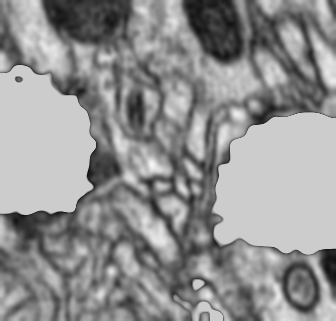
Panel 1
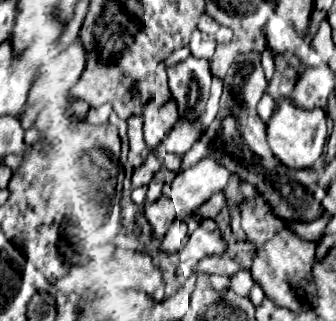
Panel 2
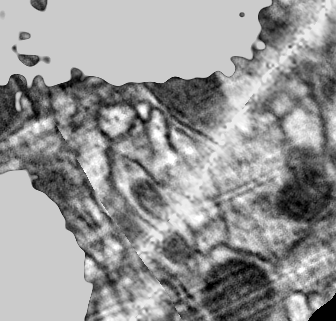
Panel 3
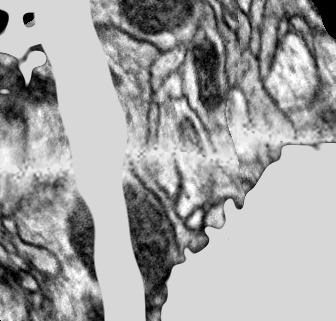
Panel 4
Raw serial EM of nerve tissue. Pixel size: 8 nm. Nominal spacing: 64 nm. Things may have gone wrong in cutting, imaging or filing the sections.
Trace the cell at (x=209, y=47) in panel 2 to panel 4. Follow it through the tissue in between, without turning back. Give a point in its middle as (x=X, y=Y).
(x=172, y=88)

